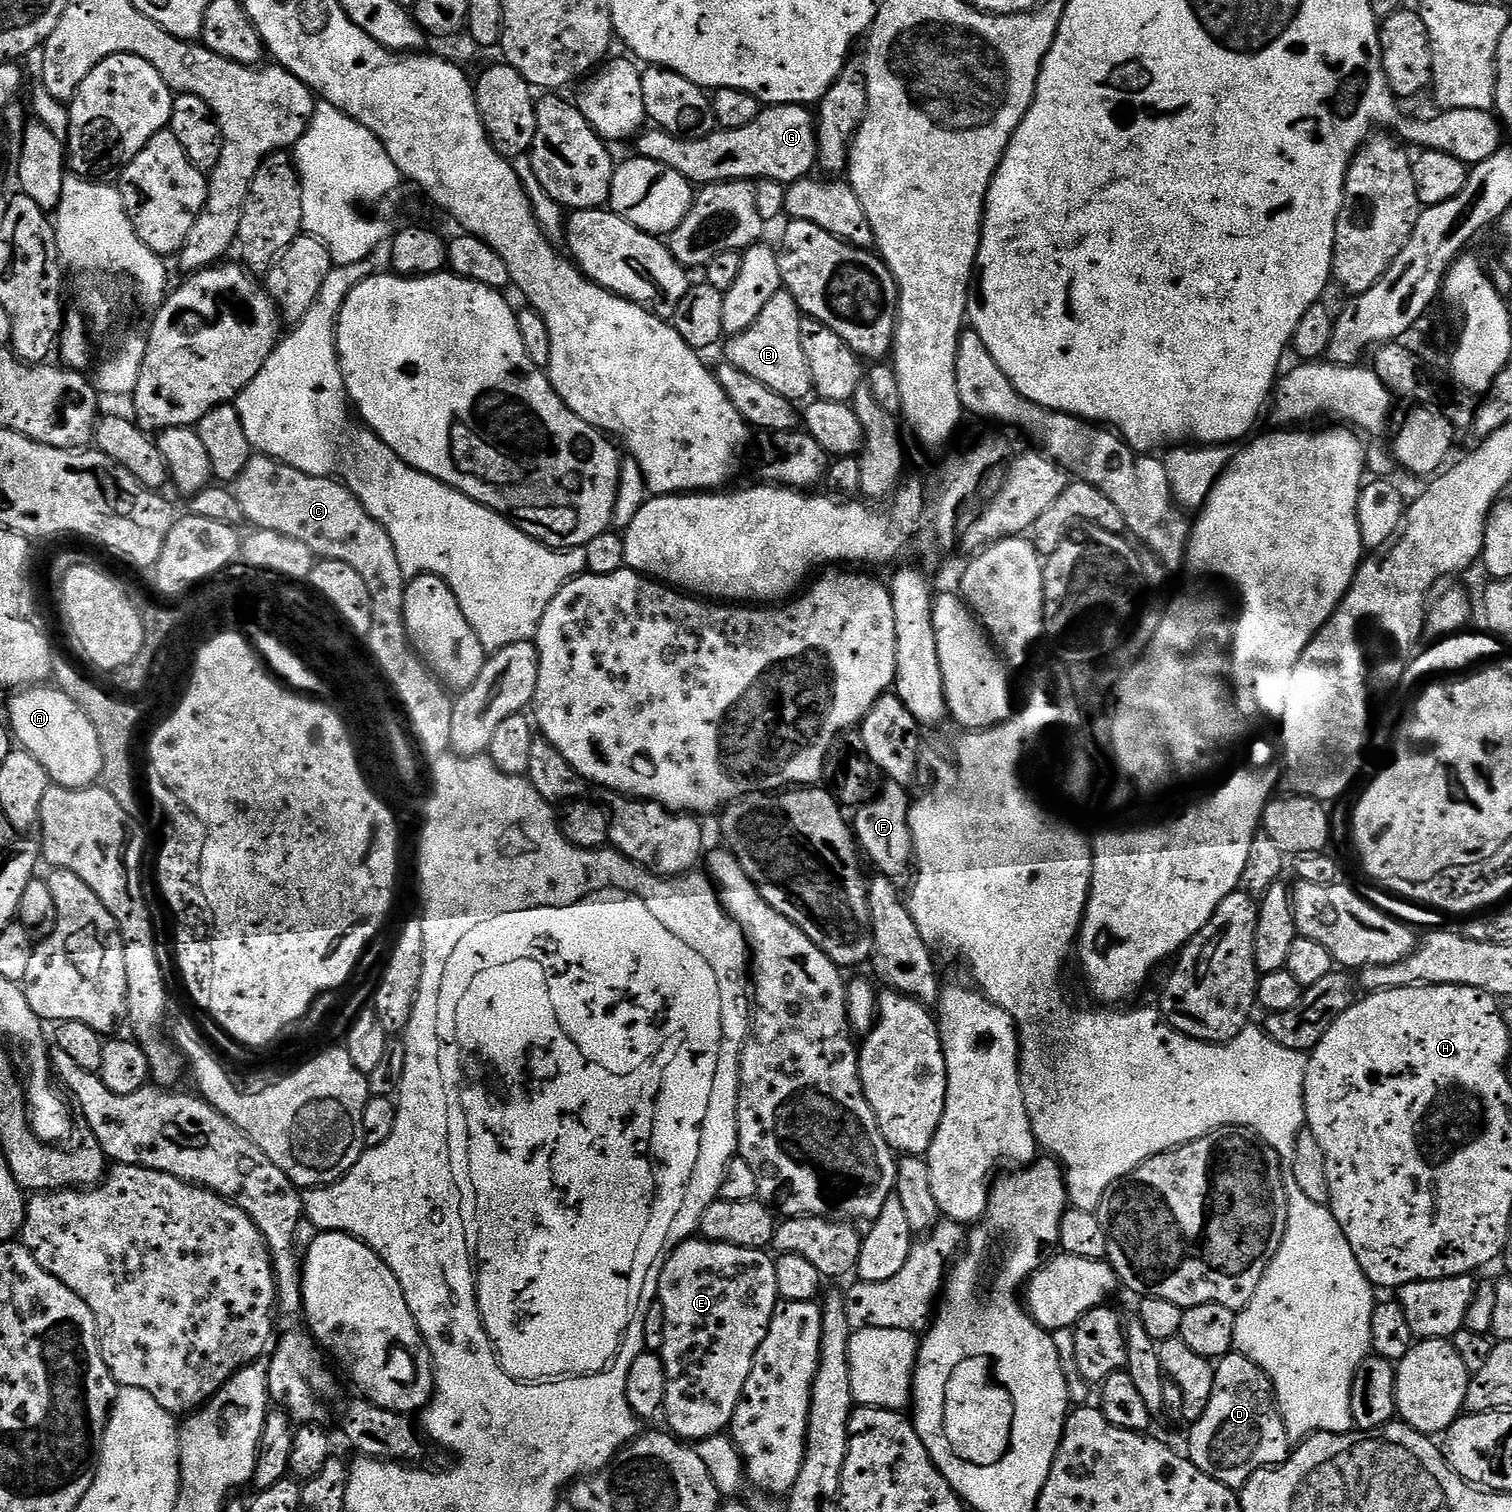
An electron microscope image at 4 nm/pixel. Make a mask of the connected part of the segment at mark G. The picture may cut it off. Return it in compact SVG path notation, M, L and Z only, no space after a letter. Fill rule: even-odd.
M774 104L760 111L758 118L754 118L750 126L738 126L738 130L720 128L712 131L708 136L696 139L676 137L657 126L649 128L635 137L635 155L658 162L662 166L670 166L670 170L678 170L678 174L682 174L696 186L717 184L727 180L751 180L753 182L773 180L787 186L793 184L795 180L805 179L811 173L808 171L816 168L816 121L813 113L803 104Z

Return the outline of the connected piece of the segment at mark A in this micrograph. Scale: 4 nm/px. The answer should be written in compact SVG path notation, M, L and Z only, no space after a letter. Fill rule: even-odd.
M28 686L23 690L17 691L16 696L8 704L7 723L14 737L15 743L23 751L28 752L46 770L49 781L53 785L61 788L91 788L101 779L102 770L102 746L98 746L98 733L94 731L94 726L90 718L79 706L55 686Z

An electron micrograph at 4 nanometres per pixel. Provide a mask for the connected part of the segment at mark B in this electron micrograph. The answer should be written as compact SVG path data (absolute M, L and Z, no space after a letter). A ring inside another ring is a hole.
M787 290L774 294L755 322L745 332L727 341L727 363L742 370L742 374L750 374L750 378L762 382L762 386L770 386L770 390L774 390L774 394L782 394L782 398L793 402L807 401L814 389L808 359L806 354L802 354L802 337L798 334L801 319L800 307Z

